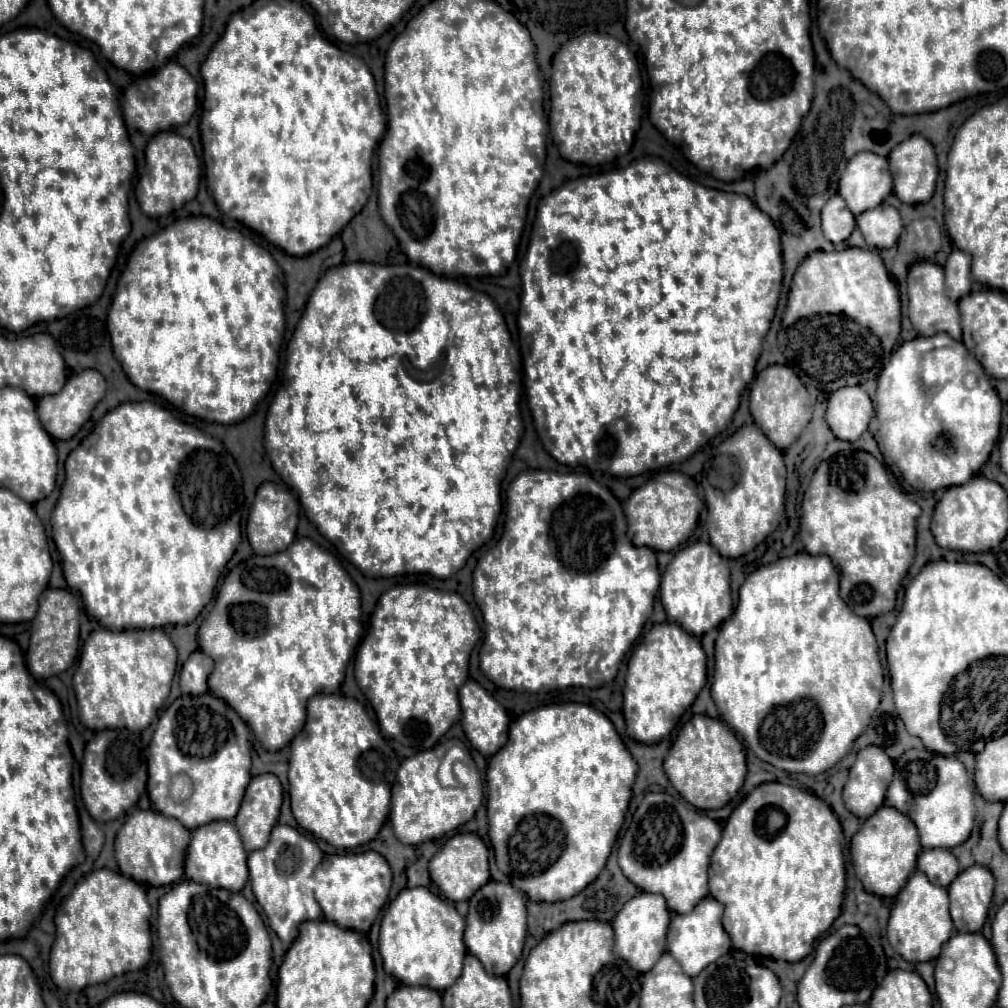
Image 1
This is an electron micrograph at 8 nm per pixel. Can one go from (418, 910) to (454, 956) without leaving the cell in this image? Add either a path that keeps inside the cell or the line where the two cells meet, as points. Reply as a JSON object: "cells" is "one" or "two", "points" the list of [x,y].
{"cells":"one","points":[[441,935]]}

